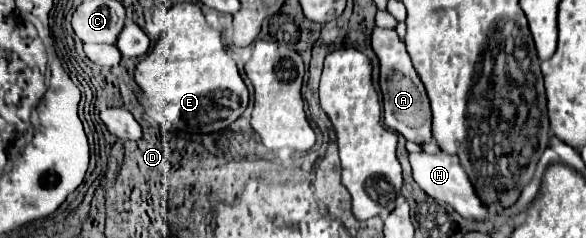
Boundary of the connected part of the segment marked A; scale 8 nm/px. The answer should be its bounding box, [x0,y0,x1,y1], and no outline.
[371,27,431,143]

